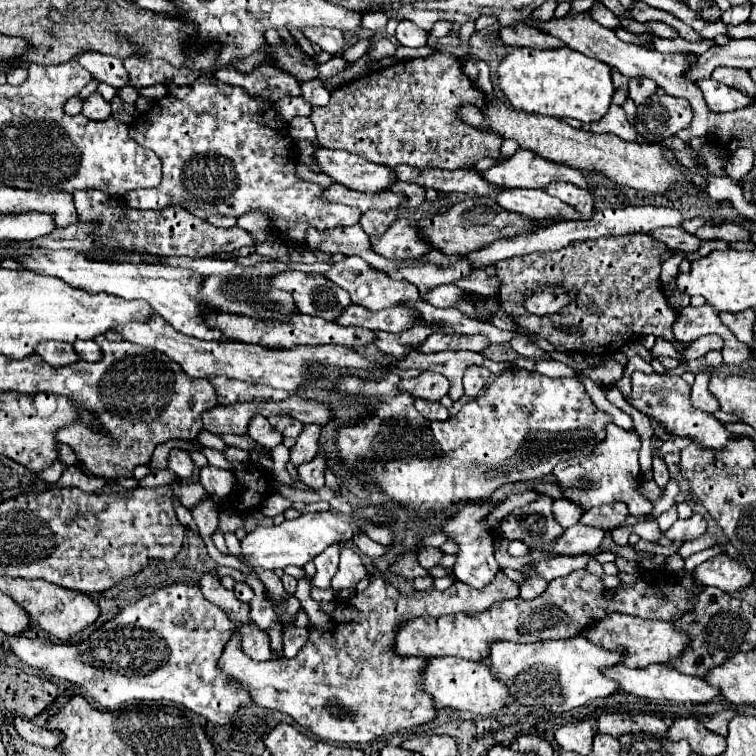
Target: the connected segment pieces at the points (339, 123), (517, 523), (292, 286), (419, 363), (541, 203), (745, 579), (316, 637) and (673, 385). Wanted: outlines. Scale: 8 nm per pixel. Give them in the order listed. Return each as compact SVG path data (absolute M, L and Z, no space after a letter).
M438 51L430 57L418 57L410 61L396 61L390 67L376 69L366 77L336 89L326 107L312 109L312 123L316 127L318 143L326 149L344 149L354 155L366 157L368 161L382 165L410 165L416 169L438 167L438 169L466 169L474 167L480 159L500 159L502 137L492 131L480 131L470 125L464 125L458 119L458 111L462 105L474 103L476 107L484 107L482 91L466 77L462 71L462 61L452 53Z
M542 493L526 507L514 509L500 523L500 531L508 541L522 541L530 549L552 549L564 529L552 517L552 497Z
M286 271L272 277L274 287L294 295L298 309L306 315L316 315L328 321L336 321L340 313L352 305L350 295L334 285L330 279L318 273Z
M412 351L406 361L394 361L390 359L392 365L398 365L400 369L418 369L418 371L438 371L442 373L454 391L450 391L450 399L456 403L462 399L464 389L462 389L462 375L470 365L486 367L488 371L494 371L494 375L502 373L506 367L516 367L517 369L526 369L533 371L535 362L529 358L519 357L512 363L502 361L490 361L480 353L474 351L440 351L440 353L416 353Z
M506 189L498 193L496 203L510 213L526 215L530 219L542 219L542 217L578 219L578 213L574 213L574 209L566 209L562 201L536 189Z
M726 553L716 555L714 559L702 563L692 573L704 587L718 587L726 593L740 591L748 587L754 579L754 573L746 565L742 565L738 559Z
M502 571L494 577L490 585L484 589L470 589L470 585L456 581L446 591L414 591L410 595L402 595L394 585L390 585L384 577L371 576L370 583L362 593L356 593L352 599L332 601L332 603L316 603L310 597L310 581L304 577L298 581L296 597L302 603L302 609L308 615L308 641L300 649L300 653L292 659L280 657L270 661L254 661L238 649L238 637L230 639L226 645L218 667L230 673L236 681L246 685L252 701L266 709L276 709L290 715L298 725L312 731L324 741L334 741L342 745L362 745L372 743L378 737L398 733L402 729L418 727L430 723L436 717L434 699L430 693L422 691L422 671L428 659L422 657L400 657L394 651L394 641L398 629L416 617L422 615L448 615L448 613L482 613L492 607L496 601L518 597L518 583L510 581Z
M634 371L630 383L632 383L632 393L628 397L628 403L636 407L640 413L654 419L658 425L662 425L672 437L690 437L698 447L714 451L724 449L730 439L738 439L738 435L730 433L726 425L720 423L714 415L704 413L690 403L690 385L682 377L658 375L658 373L646 375L642 371Z

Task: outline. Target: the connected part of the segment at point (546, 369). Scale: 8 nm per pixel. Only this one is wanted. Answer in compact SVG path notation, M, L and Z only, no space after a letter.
M540 359L536 361L536 371L548 377L576 377L576 371L568 365L554 361L554 359Z

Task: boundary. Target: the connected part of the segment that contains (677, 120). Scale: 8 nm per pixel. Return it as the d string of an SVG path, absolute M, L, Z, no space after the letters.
M654 93L636 107L636 133L646 141L664 141L684 129L690 115L692 109L686 99Z

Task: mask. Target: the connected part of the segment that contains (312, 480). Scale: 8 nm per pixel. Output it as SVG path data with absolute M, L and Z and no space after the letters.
M326 453L317 455L312 461L297 468L300 480L314 490L325 484L324 471L326 468Z

